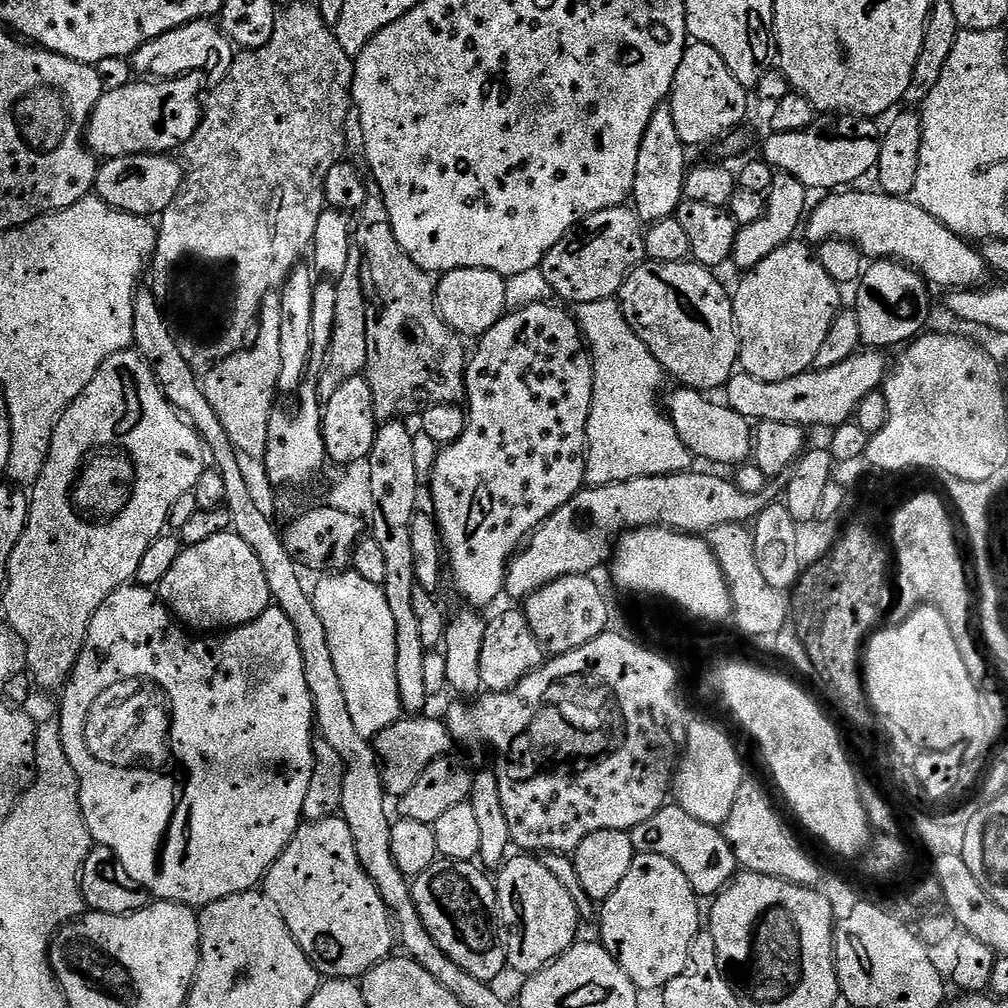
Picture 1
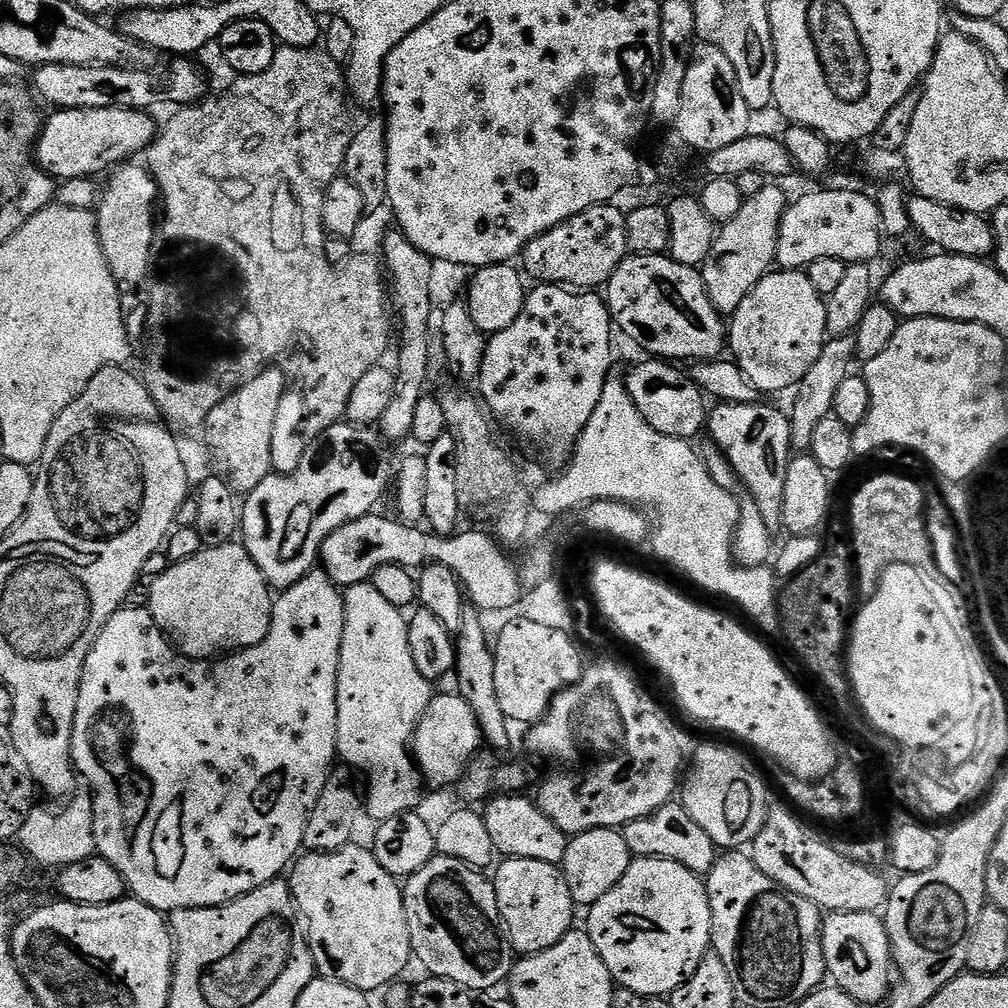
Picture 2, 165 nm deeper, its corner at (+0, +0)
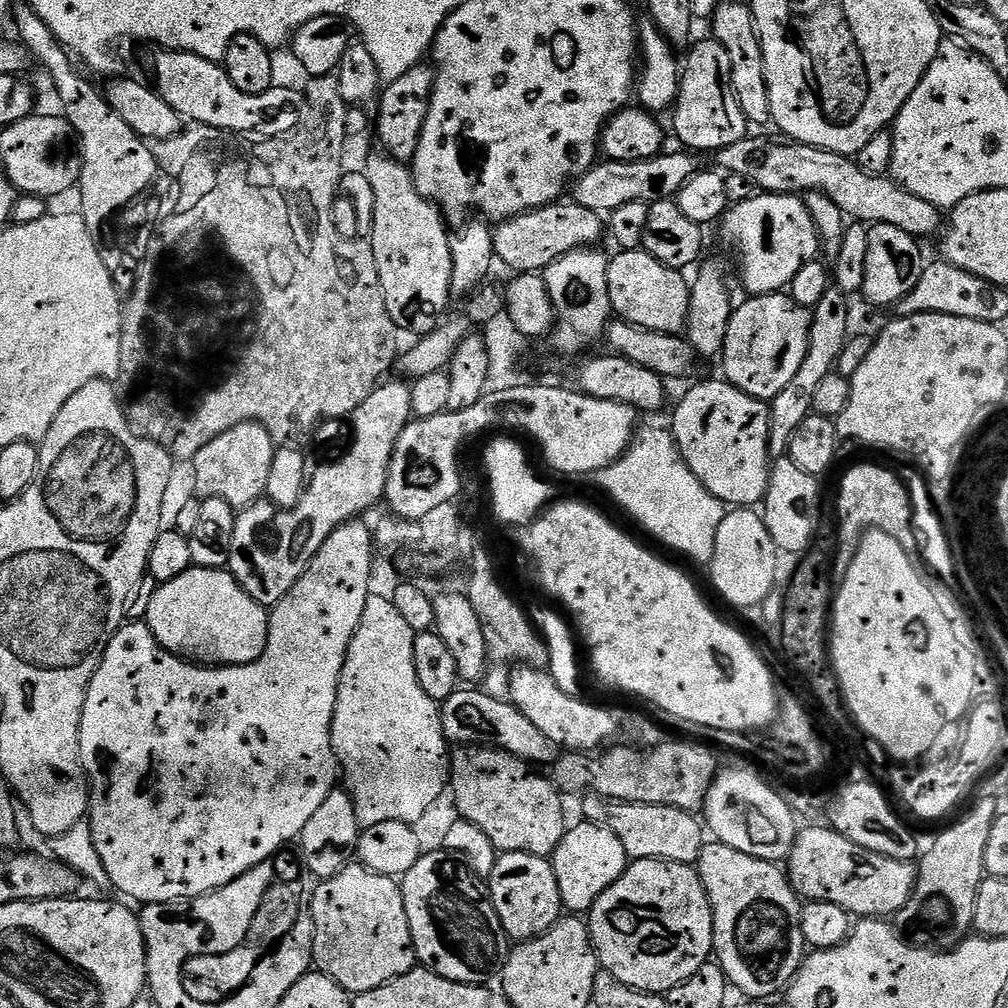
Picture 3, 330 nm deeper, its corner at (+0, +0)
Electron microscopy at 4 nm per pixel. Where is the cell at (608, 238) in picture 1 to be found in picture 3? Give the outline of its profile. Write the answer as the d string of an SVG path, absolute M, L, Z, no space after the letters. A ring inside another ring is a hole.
M557 202L547 204L545 208L536 208L532 212L523 212L509 220L499 221L493 231L493 250L495 259L513 273L539 273L558 258L570 254L579 248L599 245L600 235L605 235L606 220L594 210L575 202Z

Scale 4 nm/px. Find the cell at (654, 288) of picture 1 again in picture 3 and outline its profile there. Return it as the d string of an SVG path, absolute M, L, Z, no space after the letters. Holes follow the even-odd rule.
M620 250L608 262L608 289L613 313L629 324L655 332L679 333L687 325L692 305L689 281L683 271L658 262L643 250Z

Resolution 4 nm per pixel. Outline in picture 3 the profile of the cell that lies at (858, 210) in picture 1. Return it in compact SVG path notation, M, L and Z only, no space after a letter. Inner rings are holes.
M761 194L741 204L732 204L722 217L723 224L725 238L740 251L740 276L744 279L745 290L752 296L783 293L791 285L794 274L808 261L817 259L822 248L811 214L796 194Z

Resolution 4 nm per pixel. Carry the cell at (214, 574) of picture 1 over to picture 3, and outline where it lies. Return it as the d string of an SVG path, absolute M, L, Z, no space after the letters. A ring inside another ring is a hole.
M190 567L178 574L178 578L163 581L151 600L147 601L146 608L146 623L154 638L158 638L158 642L167 652L175 652L177 656L189 662L201 666L249 664L266 650L269 609L250 598L244 587L225 569Z

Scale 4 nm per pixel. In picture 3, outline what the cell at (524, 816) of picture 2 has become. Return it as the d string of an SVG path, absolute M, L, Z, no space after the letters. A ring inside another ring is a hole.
M460 746L450 756L450 792L456 795L456 808L463 819L470 821L495 846L497 853L525 852L551 857L566 831L564 800L559 788L547 775L532 772L533 765L505 752L499 746Z

